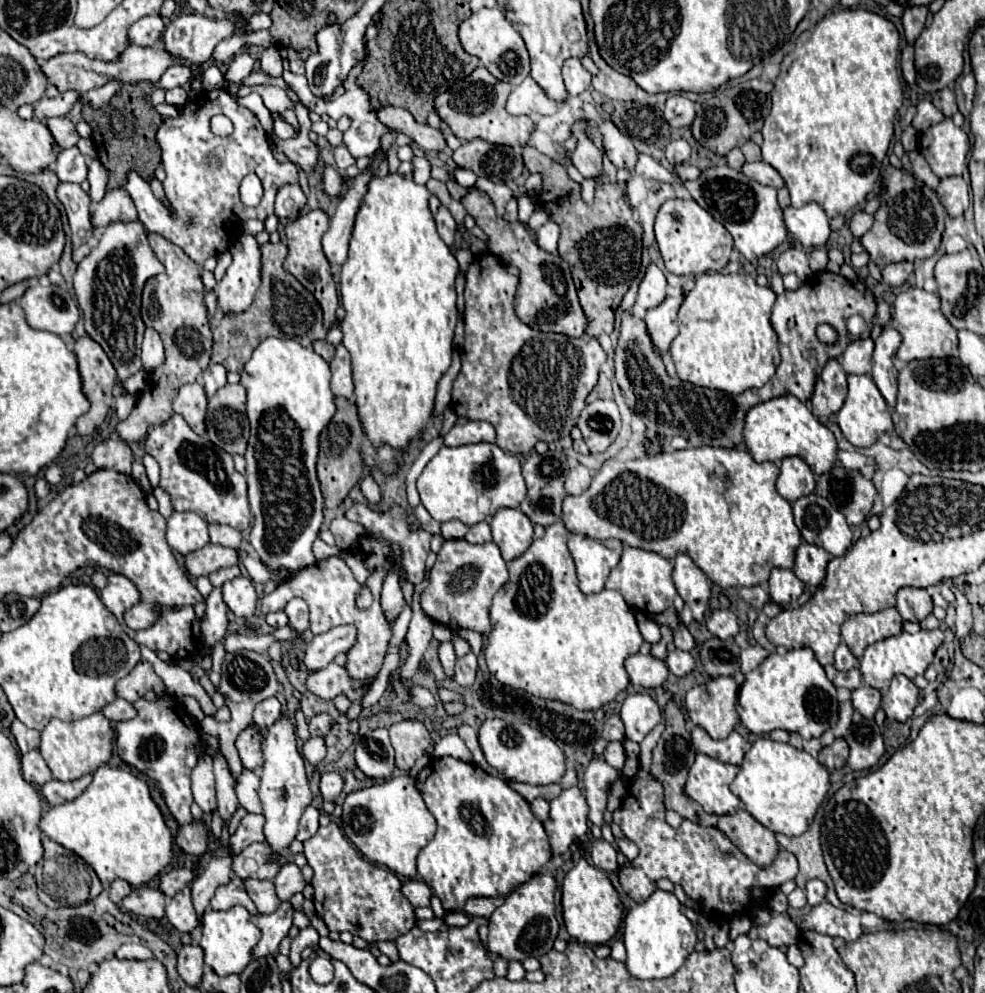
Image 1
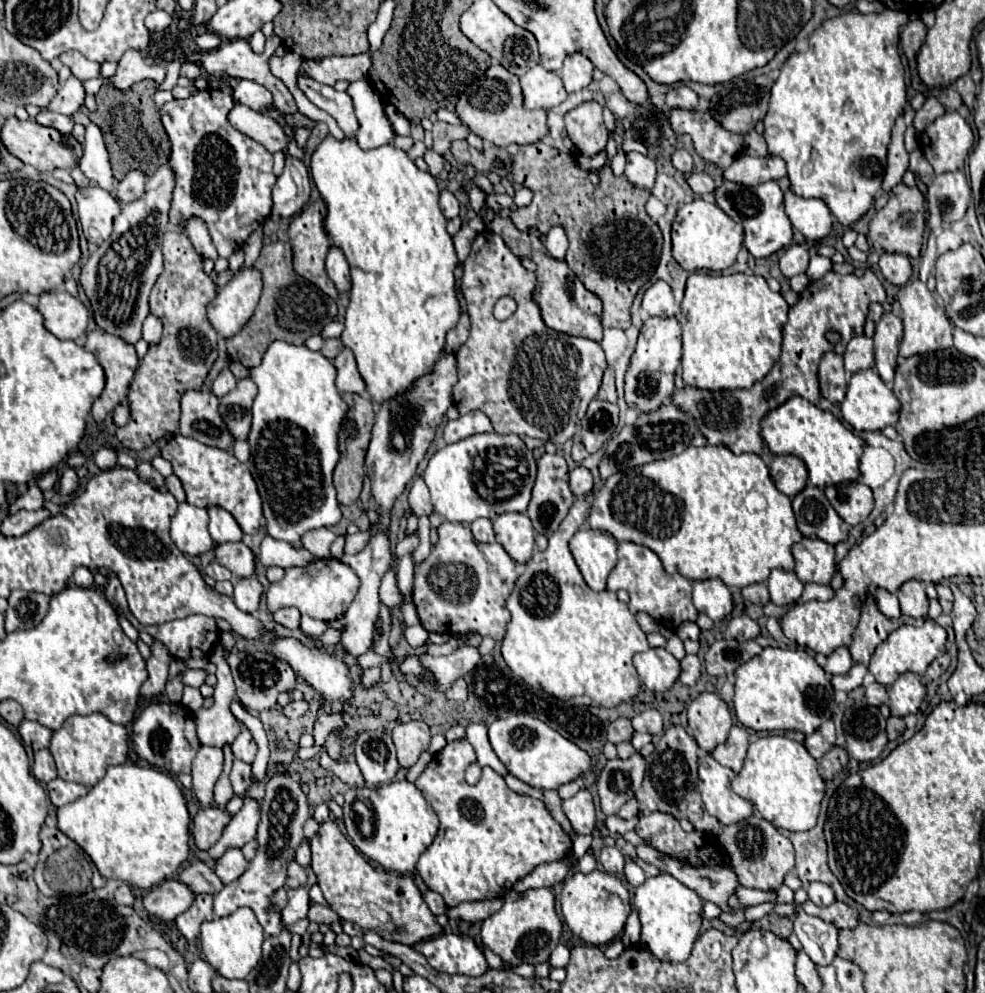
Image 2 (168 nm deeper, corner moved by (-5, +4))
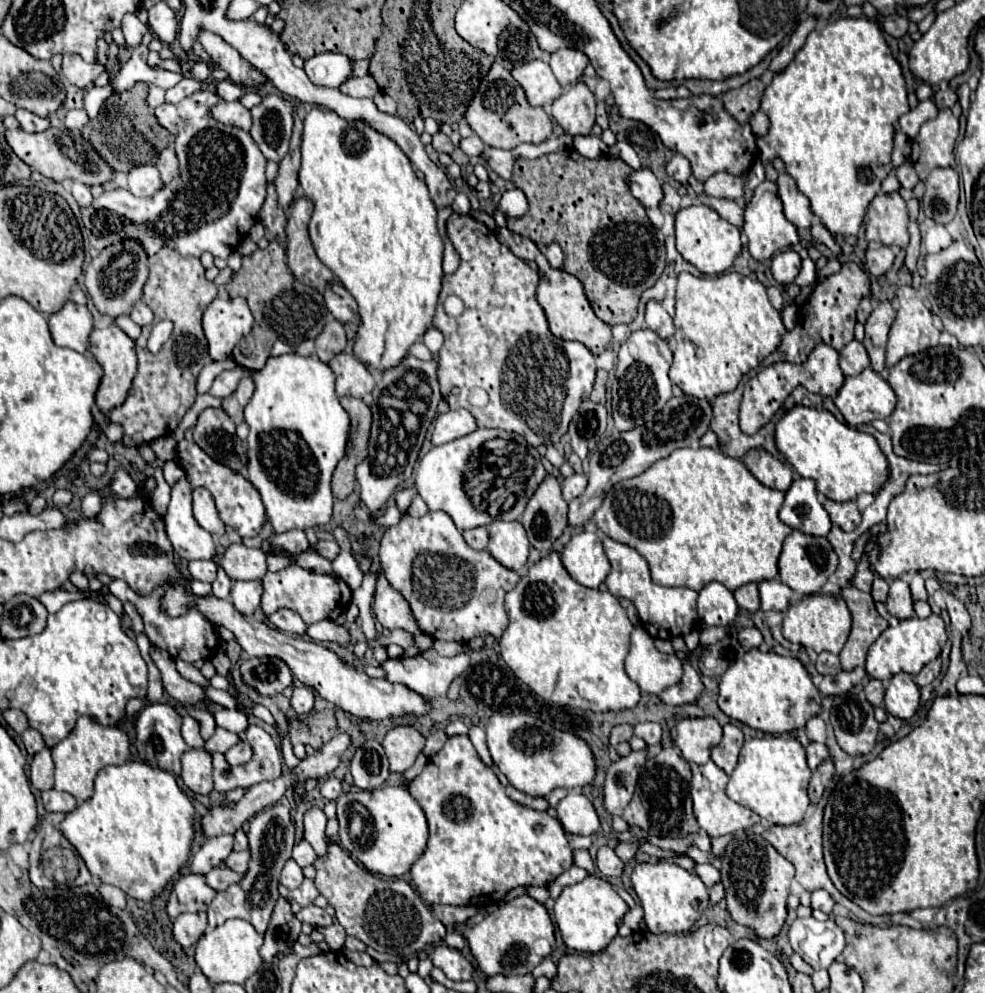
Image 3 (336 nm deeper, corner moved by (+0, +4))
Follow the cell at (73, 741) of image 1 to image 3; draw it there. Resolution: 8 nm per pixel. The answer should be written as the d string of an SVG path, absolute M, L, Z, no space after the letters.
M79 718L75 730L51 748L55 762L55 790L69 792L77 802L85 802L93 794L93 780L97 772L109 764L125 764L129 760L129 738L117 726L101 726L91 718Z

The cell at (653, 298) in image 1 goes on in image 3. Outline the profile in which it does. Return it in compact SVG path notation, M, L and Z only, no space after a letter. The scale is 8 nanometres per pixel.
M651 300L647 304L647 312L645 312L645 322L647 322L647 328L649 330L655 330L655 334L659 334L659 338L663 340L671 340L673 334L675 334L675 326L673 326L673 318L665 312L665 308Z

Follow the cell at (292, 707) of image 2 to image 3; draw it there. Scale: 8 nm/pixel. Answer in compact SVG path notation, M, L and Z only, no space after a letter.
M295 686L293 688L293 696L291 696L291 706L297 714L307 714L313 710L315 704L315 690L311 690L309 686Z

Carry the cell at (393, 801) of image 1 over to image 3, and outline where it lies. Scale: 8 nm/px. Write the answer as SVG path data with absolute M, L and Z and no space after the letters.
M401 786L341 794L337 798L337 820L341 846L373 874L401 878L427 846L427 818L409 790Z

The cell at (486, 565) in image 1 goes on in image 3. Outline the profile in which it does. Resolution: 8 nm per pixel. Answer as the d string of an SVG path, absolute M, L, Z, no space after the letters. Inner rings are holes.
M441 510L427 512L423 518L413 518L409 514L403 514L399 524L385 530L381 542L379 542L379 564L383 570L383 576L387 576L389 584L403 594L403 598L409 602L413 616L421 628L421 632L437 638L437 640L457 640L457 642L469 642L475 636L495 636L499 638L503 630L507 628L507 614L503 608L503 598L509 590L515 588L515 582L519 582L519 574L513 570L507 570L501 566L487 550L477 552L467 546L461 532L455 528L449 514ZM451 596L453 612L443 612L443 602L447 602Z

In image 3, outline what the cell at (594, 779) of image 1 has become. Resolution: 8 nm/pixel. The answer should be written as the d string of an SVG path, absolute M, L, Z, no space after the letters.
M647 750L631 752L627 758L613 762L605 778L605 808L613 816L621 816L631 802L633 788L639 778L641 764L647 762Z

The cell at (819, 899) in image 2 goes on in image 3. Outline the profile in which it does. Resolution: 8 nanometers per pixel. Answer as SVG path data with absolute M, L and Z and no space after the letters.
M815 890L811 894L811 908L817 908L817 910L823 910L825 914L831 914L833 906L835 906L835 902L825 890Z

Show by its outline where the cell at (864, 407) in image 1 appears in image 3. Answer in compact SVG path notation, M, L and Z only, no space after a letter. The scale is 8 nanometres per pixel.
M865 368L859 376L847 376L843 388L835 398L835 406L845 416L847 424L869 424L871 420L885 420L895 410L897 396L889 382L875 372Z

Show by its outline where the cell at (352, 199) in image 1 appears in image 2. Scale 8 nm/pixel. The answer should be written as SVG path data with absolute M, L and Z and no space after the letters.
M332 246L326 258L326 272L330 276L330 280L334 282L334 286L344 292L350 288L350 266L344 258L344 252L338 246Z

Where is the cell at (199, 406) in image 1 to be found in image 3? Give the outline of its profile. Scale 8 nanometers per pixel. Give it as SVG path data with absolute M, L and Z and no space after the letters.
M207 408L199 414L199 420L193 430L193 440L215 462L231 468L235 474L247 476L245 444L237 438L235 424L231 422L231 418L227 418L221 408Z

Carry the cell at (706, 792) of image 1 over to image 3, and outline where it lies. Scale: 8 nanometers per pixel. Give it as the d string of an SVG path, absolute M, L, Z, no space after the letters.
M711 760L707 764L701 764L701 766L693 764L691 770L693 770L693 780L691 780L693 814L695 814L695 818L699 822L699 828L703 832L707 832L711 838L733 834L733 832L739 832L739 830L747 830L753 824L761 822L761 818L753 810L749 810L745 806L739 806L737 802L733 802L731 798L727 798L725 786L727 786L729 776L721 768L717 768Z

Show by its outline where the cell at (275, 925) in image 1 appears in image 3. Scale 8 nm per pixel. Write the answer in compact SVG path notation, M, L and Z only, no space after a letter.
M305 878L301 886L295 888L295 890L287 890L285 886L279 884L279 892L281 892L281 896L293 900L291 902L293 912L297 912L299 908L303 908L307 904L313 904L313 900L319 896L319 890L317 890L317 886L315 886L315 882L311 878Z

